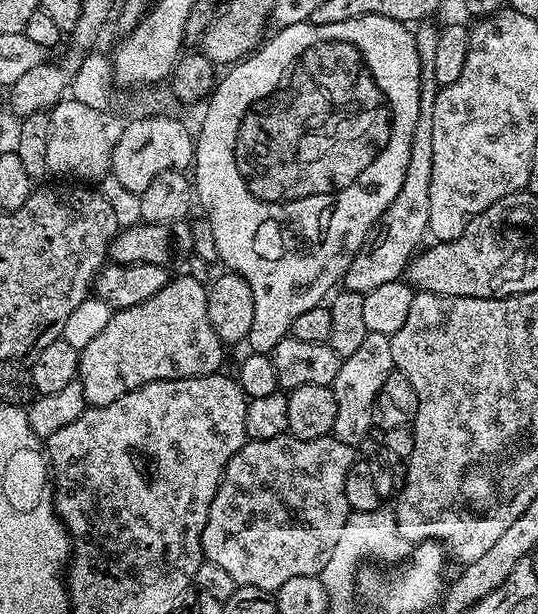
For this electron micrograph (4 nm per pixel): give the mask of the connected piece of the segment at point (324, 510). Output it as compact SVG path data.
M290 435L278 438L262 438L261 440L245 440L244 445L230 458L226 470L220 479L218 494L214 494L214 502L210 502L210 514L206 518L206 526L202 530L200 545L204 551L204 559L222 566L222 570L230 573L230 578L239 586L258 586L262 590L275 593L282 586L282 582L290 582L290 578L303 576L320 576L324 571L326 562L330 562L330 554L334 554L334 546L338 546L338 537L342 535L342 526L346 526L349 506L346 502L346 474L350 466L358 459L353 445L342 442L337 436L323 436L313 440L299 440Z

